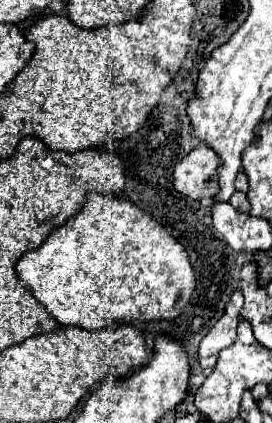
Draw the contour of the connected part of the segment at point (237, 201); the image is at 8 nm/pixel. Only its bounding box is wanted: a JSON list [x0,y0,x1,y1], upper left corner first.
[230,191,250,213]

